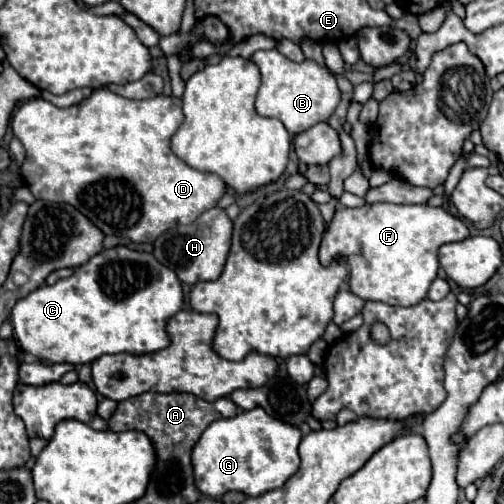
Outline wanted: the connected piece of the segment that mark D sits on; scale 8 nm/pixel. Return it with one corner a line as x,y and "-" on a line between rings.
101,87
67,109
59,109
41,97
29,99
17,109
11,125
15,137
21,139
27,151
21,175
35,199
71,203
105,235
125,237
133,243
153,243
163,231
179,223
193,223
203,211
213,209
227,191
227,185
219,175
197,171
171,151
171,137
183,119
181,99
173,95
155,95
151,99
135,101

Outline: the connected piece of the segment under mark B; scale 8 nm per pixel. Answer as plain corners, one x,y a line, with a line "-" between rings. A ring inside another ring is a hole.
277,49
271,51
257,51
251,59
261,69
261,89
257,93
257,113
263,117
279,119
291,135
303,133
309,127
327,121
341,101
341,89
337,85
337,75
319,65
313,59
305,59
295,63
281,55

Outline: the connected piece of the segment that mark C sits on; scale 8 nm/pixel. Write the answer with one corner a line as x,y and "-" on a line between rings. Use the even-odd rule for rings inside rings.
119,245
113,249
103,249
99,255
79,265
69,279
61,279
55,285
41,285
31,295
19,299
11,313
13,339
23,347
25,353
43,359
45,363
85,365
101,355
153,353
171,343
165,325
169,317
181,311
181,307
183,287
175,271
159,263
153,253

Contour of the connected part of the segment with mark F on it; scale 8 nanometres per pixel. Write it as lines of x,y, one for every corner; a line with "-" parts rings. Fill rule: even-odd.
367,203
359,209
337,207
329,231
323,235
319,259
323,265
337,259
347,263
351,269
349,289
361,299
409,307
427,297
439,269
439,247
467,237
465,221
441,207
395,203

